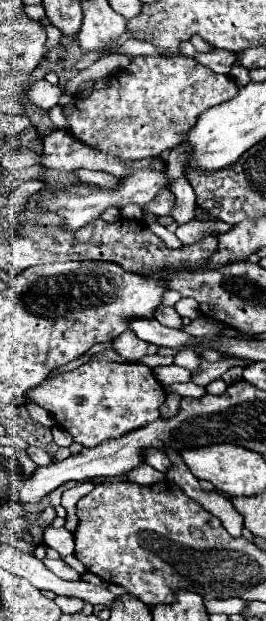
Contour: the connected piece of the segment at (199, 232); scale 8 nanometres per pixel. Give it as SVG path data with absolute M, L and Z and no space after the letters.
M193 217L189 223L185 225L179 225L177 229L177 237L183 245L191 245L199 239L203 239L205 235L221 235L221 233L227 233L231 227L227 223L221 223L221 221L211 221L211 219L197 219Z

